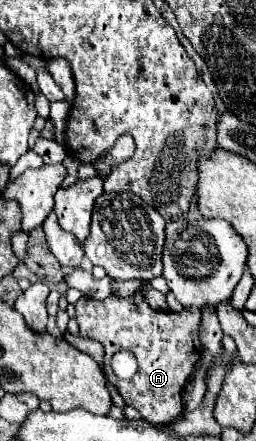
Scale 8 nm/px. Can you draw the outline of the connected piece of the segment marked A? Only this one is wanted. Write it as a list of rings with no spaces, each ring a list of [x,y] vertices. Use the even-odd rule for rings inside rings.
[[[136,293],[132,297],[116,297],[110,295],[104,301],[94,301],[88,297],[82,297],[76,301],[76,321],[80,327],[80,337],[88,337],[94,341],[100,341],[104,347],[104,365],[110,365],[110,359],[116,351],[130,351],[136,355],[138,359],[138,371],[130,381],[122,381],[122,379],[110,379],[114,383],[114,387],[118,389],[118,393],[122,395],[122,399],[126,401],[126,405],[132,405],[134,409],[140,411],[140,415],[156,425],[168,425],[172,423],[180,413],[182,413],[182,387],[186,385],[186,381],[190,379],[190,375],[194,373],[194,367],[200,359],[202,353],[202,345],[200,345],[200,337],[198,337],[198,329],[200,329],[200,309],[198,307],[184,307],[182,311],[154,311],[146,301],[142,293]]]

